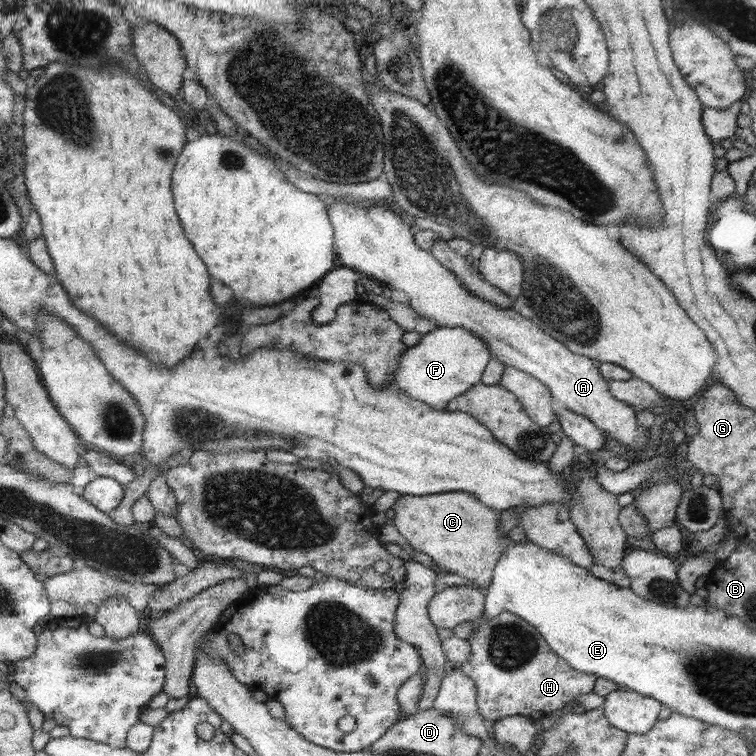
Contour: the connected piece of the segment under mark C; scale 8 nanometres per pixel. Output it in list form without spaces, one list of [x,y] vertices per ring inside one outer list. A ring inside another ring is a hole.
[[[464,492],[399,495],[390,508],[394,514],[393,526],[411,549],[427,554],[447,573],[471,580],[482,591],[491,584],[496,563],[510,543],[499,533],[499,511],[486,507],[475,496]]]

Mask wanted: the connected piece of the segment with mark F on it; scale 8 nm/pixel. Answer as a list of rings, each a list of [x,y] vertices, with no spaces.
[[[439,327],[421,335],[415,346],[406,347],[399,357],[393,380],[385,387],[397,387],[406,395],[427,403],[433,410],[441,410],[452,398],[480,382],[484,369],[492,358],[484,340],[463,327]]]

